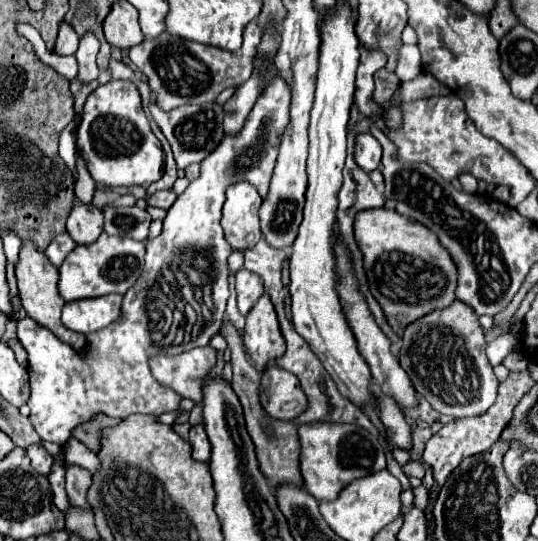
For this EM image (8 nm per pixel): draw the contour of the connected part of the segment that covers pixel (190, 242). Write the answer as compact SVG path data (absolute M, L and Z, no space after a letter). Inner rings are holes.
M276 73L276 75L270 79L270 83L264 87L264 91L262 91L262 95L258 97L256 105L252 107L252 111L250 111L250 115L248 115L248 119L246 119L246 123L244 123L244 129L242 129L238 135L234 135L234 137L232 137L232 135L224 135L224 139L220 141L220 145L200 163L200 175L198 175L198 179L190 181L190 185L186 187L186 191L180 193L178 199L174 201L174 205L168 209L168 215L166 215L166 219L164 219L162 233L160 233L156 239L150 239L150 241L146 243L146 265L144 265L144 271L142 271L142 275L138 277L138 281L136 281L136 283L128 289L128 293L124 295L120 319L118 319L116 323L110 323L108 327L104 327L104 329L100 329L100 331L88 335L88 343L90 343L88 355L78 355L72 347L68 347L66 343L62 343L58 337L54 337L52 333L48 333L44 327L40 327L40 325L30 317L17 320L17 338L20 339L22 347L24 347L26 353L28 353L28 373L30 373L30 391L32 391L32 395L30 395L30 399L28 399L28 407L32 409L32 411L30 411L30 421L32 421L36 433L38 433L44 441L54 441L54 443L60 443L60 445L66 443L68 437L70 437L70 431L72 431L76 425L88 421L90 415L94 415L94 413L104 413L104 415L108 415L108 417L120 417L120 419L122 419L122 417L128 417L128 415L132 415L132 413L152 413L152 415L160 415L160 413L166 413L166 411L174 411L174 409L178 407L180 397L174 395L174 391L168 391L166 387L160 387L160 385L152 379L152 373L150 373L150 367L148 367L148 357L150 357L150 355L178 355L178 353L188 351L188 349L194 349L194 347L198 347L198 345L208 345L210 337L220 331L222 319L224 319L224 311L226 311L226 301L228 301L228 295L230 295L230 291L228 291L228 265L226 265L226 259L228 259L228 255L232 253L230 245L228 245L226 239L224 239L222 227L220 227L220 217L222 217L220 211L222 211L222 203L224 203L224 191L226 191L230 185L238 183L238 181L250 181L252 185L256 185L256 189L258 189L260 195L266 195L266 187L268 187L268 183L270 183L270 177L272 177L272 171L274 171L274 165L276 165L276 157L278 157L278 145L280 145L282 133L286 131L286 127L288 127L288 123L290 123L290 105L292 105L292 91L290 91L288 83L280 77L280 73ZM258 139L264 141L264 143L262 143L262 149L260 149L258 153L250 153L250 147L252 147Z

